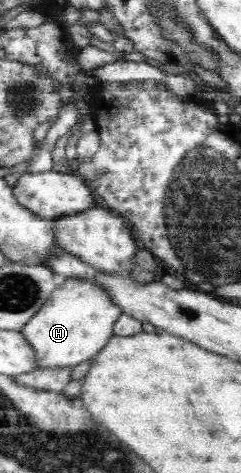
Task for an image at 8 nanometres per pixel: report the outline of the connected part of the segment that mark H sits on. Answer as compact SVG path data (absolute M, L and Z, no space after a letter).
M69 279L58 284L20 332L35 352L36 369L73 368L104 349L114 335L114 325L121 314L123 308L115 304L99 284L93 284L91 280Z

